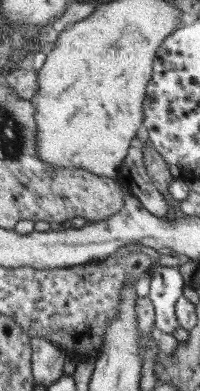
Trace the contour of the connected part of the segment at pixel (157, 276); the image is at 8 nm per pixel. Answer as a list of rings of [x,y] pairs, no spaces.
[[[152,263],[148,298],[152,301],[155,327],[163,333],[172,333],[179,327],[174,315],[174,303],[181,297],[184,285],[176,267]]]

